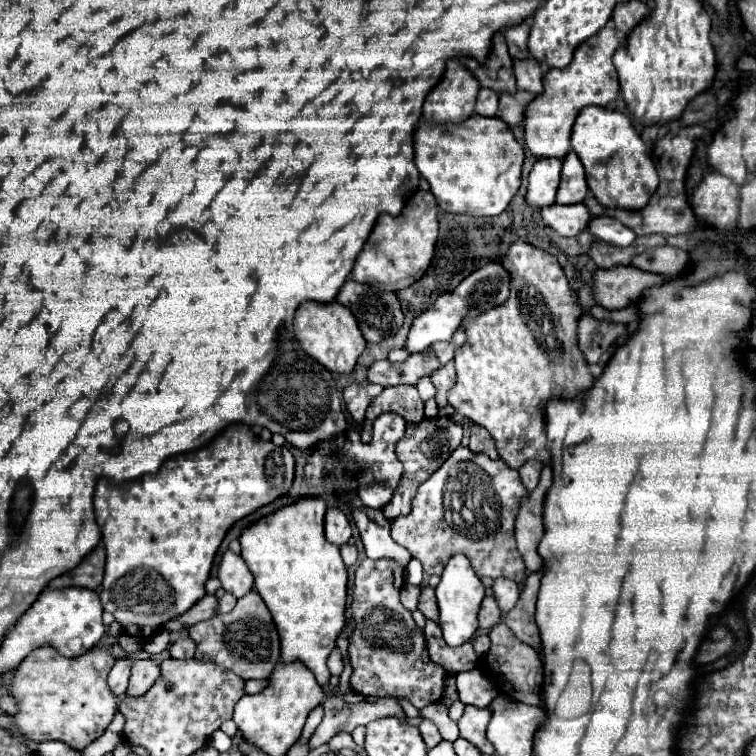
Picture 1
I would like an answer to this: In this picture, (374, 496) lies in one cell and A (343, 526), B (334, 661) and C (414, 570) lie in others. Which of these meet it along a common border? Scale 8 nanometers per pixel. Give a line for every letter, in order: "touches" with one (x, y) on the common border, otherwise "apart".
A: apart
B: apart
C: apart

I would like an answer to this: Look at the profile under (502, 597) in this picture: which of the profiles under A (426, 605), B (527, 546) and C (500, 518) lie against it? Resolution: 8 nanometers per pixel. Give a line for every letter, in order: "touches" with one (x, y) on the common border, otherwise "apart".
A: apart
B: apart
C: touches (507, 578)

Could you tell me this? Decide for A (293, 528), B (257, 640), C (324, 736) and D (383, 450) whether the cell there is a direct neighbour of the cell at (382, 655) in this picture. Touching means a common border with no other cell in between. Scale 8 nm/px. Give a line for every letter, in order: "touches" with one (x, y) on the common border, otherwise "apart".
A: touches (344, 618)
B: apart
C: touches (385, 697)
D: apart

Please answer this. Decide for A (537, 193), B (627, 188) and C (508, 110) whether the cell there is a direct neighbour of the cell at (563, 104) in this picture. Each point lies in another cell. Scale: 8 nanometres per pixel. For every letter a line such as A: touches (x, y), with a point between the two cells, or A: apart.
A: touches (551, 156)
B: touches (577, 115)
C: touches (525, 107)

